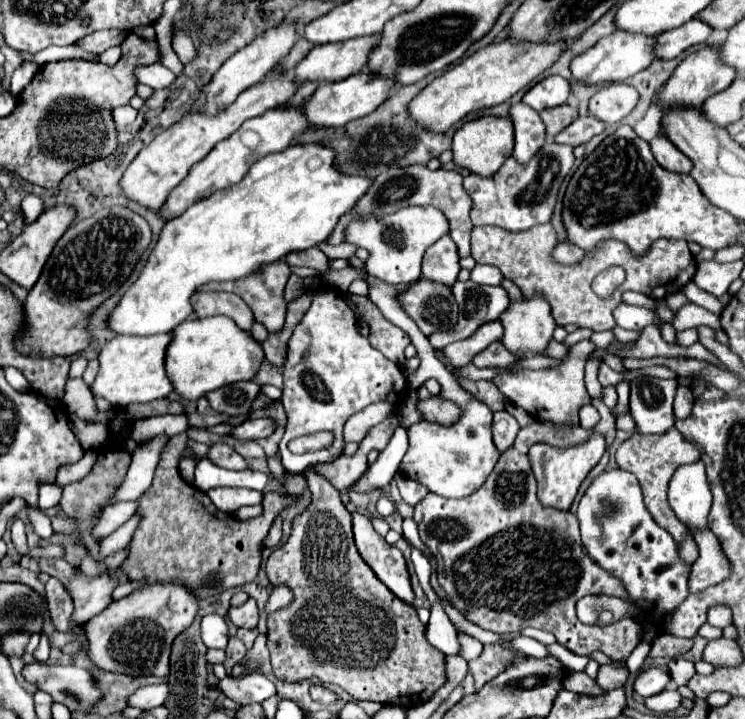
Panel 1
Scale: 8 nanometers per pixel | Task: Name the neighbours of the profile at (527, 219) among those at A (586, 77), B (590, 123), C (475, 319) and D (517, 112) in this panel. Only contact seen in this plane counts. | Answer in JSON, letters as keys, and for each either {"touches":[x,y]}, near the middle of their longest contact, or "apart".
{"A":"apart","B":{"touches":[562,143]},"C":"apart","D":{"touches":[531,156]}}

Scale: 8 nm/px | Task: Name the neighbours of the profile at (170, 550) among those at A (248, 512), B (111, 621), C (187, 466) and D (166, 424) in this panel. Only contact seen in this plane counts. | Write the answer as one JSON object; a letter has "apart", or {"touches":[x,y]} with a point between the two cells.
{"A":{"touches":[250,518]},"B":{"touches":[178,584]},"C":{"touches":[181,474]},"D":{"touches":[178,433]}}

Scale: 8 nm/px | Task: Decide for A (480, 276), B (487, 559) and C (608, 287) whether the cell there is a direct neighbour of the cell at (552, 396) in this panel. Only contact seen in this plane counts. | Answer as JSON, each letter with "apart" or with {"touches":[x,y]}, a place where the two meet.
{"A":"apart","B":{"touches":[555,424]},"C":"apart"}

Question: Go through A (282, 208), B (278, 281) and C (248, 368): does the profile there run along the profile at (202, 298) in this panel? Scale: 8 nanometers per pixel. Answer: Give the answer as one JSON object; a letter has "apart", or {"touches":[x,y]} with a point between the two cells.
{"A":{"touches":[191,304]},"B":{"touches":[233,293]},"C":{"touches":[227,317]}}

